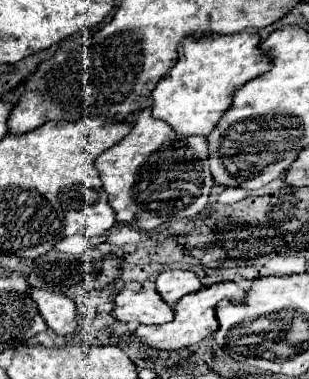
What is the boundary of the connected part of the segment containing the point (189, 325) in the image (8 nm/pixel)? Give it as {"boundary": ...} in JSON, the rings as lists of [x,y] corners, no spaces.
{"boundary":[[[217,283],[217,285],[211,285],[211,287],[203,287],[201,291],[197,293],[191,293],[191,295],[185,295],[179,299],[179,303],[173,305],[173,321],[171,323],[165,323],[165,325],[137,325],[133,335],[141,341],[143,347],[149,347],[149,349],[159,349],[159,351],[177,351],[177,349],[183,349],[183,347],[191,347],[199,341],[203,341],[205,337],[209,337],[211,333],[217,331],[217,317],[215,317],[215,305],[221,301],[221,299],[239,299],[243,297],[245,289],[241,289],[237,283]]]}

